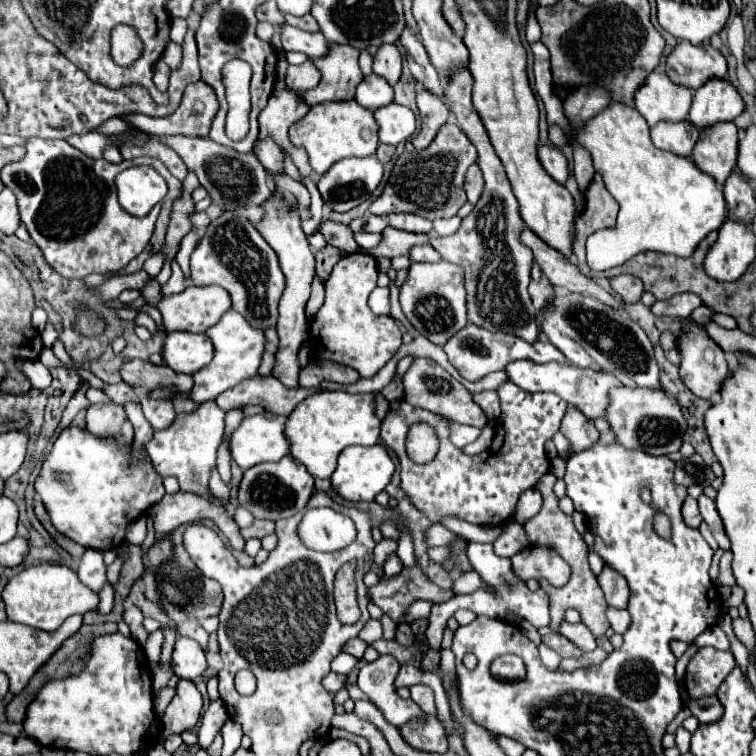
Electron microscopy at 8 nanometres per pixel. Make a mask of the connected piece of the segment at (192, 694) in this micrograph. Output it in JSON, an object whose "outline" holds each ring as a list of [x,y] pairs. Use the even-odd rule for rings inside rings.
{"outline":[[[179,680],[177,682],[177,694],[171,700],[171,704],[165,710],[165,716],[161,718],[161,730],[165,734],[181,734],[183,730],[189,730],[197,724],[201,714],[203,698],[197,686],[191,680]]]}

